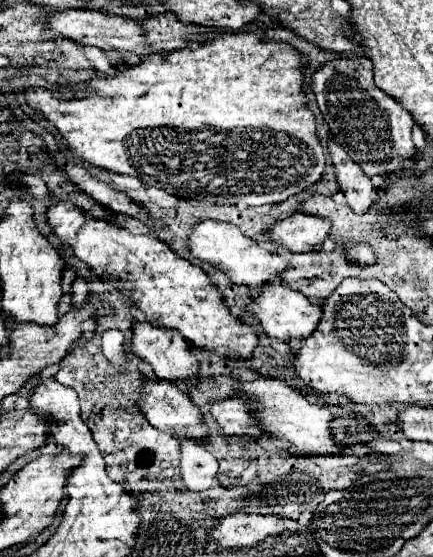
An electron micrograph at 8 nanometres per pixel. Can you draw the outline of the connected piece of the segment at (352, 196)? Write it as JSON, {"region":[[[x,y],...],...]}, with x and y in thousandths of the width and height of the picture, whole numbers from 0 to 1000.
{"region":[[[771,250],[758,253],[758,282],[767,285],[781,332],[818,382],[845,382],[859,364],[868,364],[868,339],[845,311],[804,282],[794,264],[776,260]]]}

